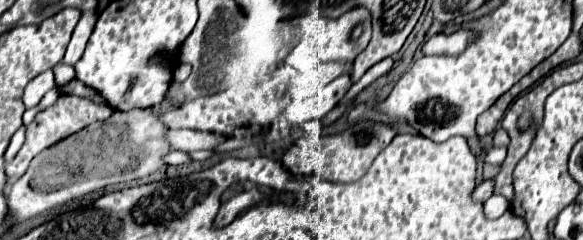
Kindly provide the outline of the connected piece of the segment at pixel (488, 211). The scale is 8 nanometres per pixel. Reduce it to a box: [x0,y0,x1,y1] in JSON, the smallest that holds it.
[484,196,508,218]

